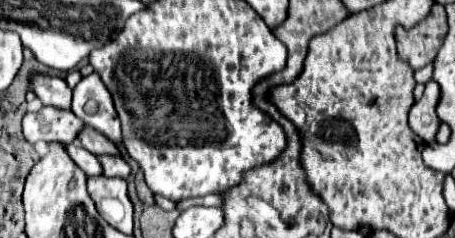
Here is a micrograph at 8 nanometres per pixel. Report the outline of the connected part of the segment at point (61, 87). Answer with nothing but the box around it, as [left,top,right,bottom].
[31,75,71,109]

